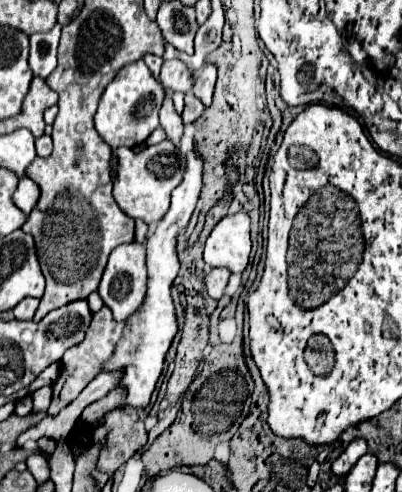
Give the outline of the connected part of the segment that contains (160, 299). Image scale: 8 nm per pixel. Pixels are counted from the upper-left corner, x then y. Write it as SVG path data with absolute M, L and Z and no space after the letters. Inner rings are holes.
M196 148L186 154L186 162L188 162L186 174L184 174L182 182L172 190L170 210L166 212L166 216L158 222L158 226L146 240L146 248L148 248L148 258L146 258L146 262L148 262L148 294L146 294L146 300L140 306L140 310L126 320L128 328L126 328L122 340L118 342L114 356L104 366L104 370L116 370L116 368L126 370L120 384L124 384L128 388L128 398L122 406L134 406L134 408L148 406L154 386L162 374L162 364L164 364L166 352L178 330L176 316L174 316L174 304L170 298L170 286L180 268L178 256L176 256L176 234L192 218L192 212L196 208L196 202L198 202L198 196L202 190L202 172L204 172L204 158Z

